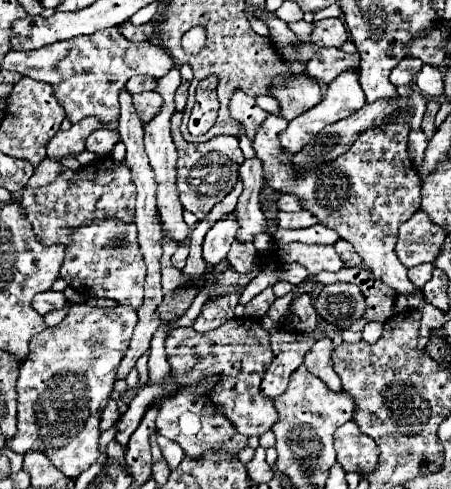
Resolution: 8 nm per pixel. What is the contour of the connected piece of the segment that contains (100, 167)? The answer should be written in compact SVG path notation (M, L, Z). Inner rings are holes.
M111 156L97 158L93 164L81 166L79 170L69 170L63 164L45 158L23 188L21 206L43 246L67 244L71 242L71 226L81 226L93 218L115 216L123 222L131 222L135 214L135 186L127 164L115 162Z

